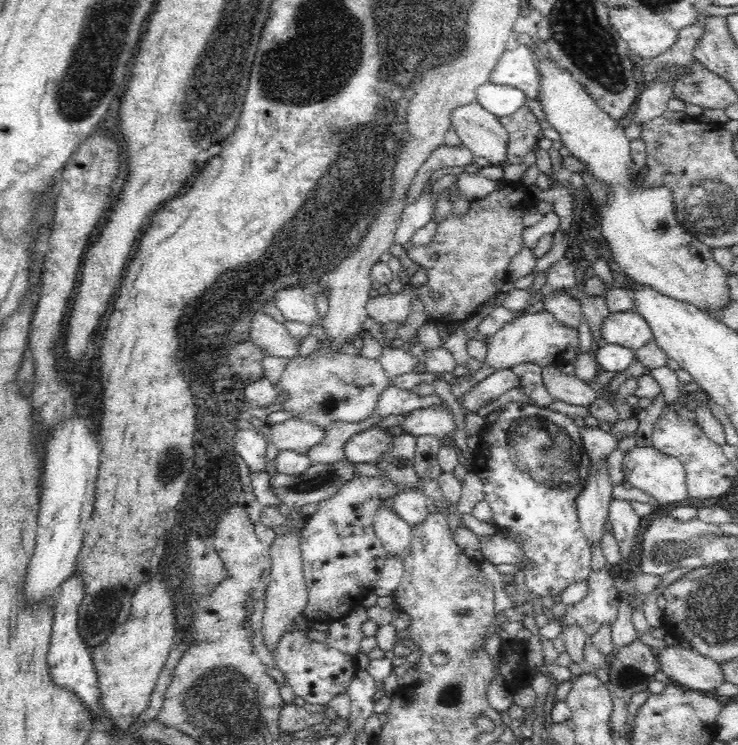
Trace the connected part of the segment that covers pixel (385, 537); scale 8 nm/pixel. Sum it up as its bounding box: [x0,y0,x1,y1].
[374,506,411,558]

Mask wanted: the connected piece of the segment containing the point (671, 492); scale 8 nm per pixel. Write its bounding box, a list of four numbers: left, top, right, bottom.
[622,445,689,505]

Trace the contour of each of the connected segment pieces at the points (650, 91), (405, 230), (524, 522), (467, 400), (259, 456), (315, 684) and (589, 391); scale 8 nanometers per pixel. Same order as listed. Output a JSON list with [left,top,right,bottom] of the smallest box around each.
[[634,74,677,125],[394,191,436,244],[471,401,593,597],[459,369,519,413],[233,428,266,474],[272,626,358,705],[542,365,598,406]]

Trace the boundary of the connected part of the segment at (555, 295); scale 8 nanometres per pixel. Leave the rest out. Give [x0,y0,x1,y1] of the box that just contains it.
[543,290,584,329]

